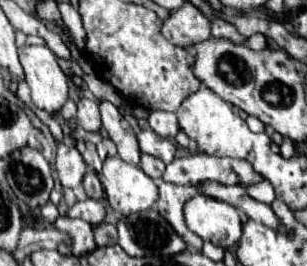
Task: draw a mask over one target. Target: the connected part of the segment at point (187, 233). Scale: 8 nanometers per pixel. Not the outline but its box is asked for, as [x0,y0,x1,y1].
[157,182,203,250]

